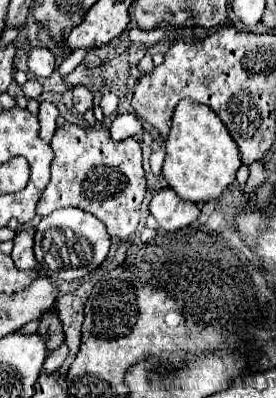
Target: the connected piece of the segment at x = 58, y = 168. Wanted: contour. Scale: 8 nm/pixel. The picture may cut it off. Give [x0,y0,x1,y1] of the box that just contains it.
[36,123,146,237]

